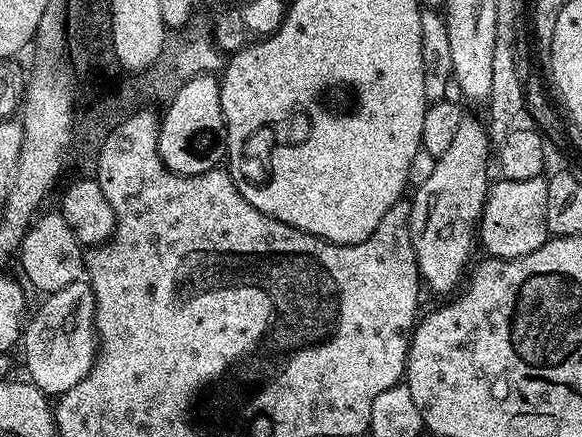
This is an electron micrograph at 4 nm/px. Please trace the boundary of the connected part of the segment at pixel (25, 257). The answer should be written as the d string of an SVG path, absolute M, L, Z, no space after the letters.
M41 212L28 228L28 234L18 250L18 258L20 257L20 265L24 268L23 280L29 286L32 284L34 288L41 289L41 294L47 295L85 276L86 253L80 240L74 235L70 223L66 223L63 212L43 213Z

